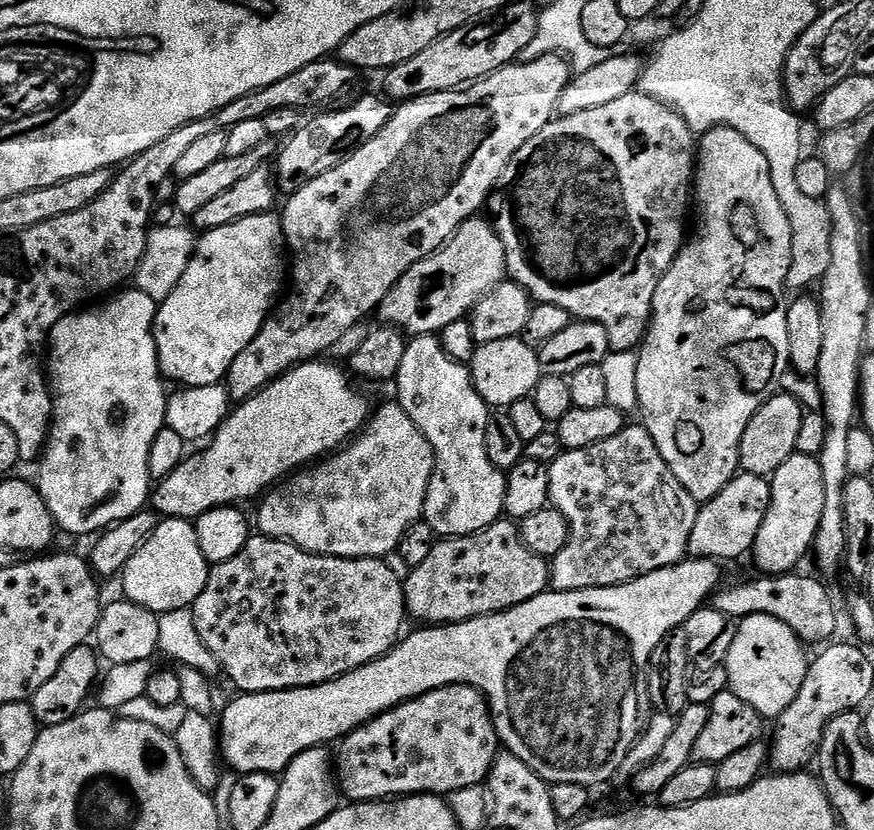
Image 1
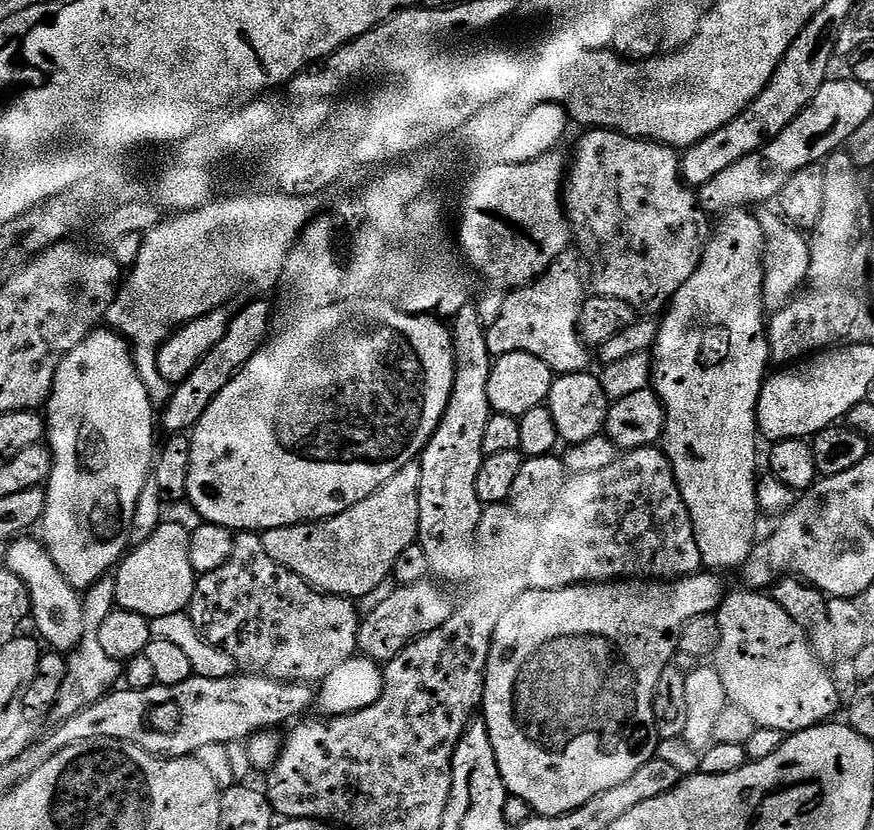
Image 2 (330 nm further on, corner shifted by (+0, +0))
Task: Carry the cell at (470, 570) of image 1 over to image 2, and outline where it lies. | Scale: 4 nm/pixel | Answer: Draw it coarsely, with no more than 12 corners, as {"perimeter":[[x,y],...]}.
{"perimeter":[[431,579],[399,585],[361,619],[369,660],[393,660],[450,618]]}

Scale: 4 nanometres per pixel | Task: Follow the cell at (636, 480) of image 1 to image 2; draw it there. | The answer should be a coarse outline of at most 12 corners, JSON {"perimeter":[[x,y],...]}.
{"perimeter":[[659,447],[569,475],[532,590],[701,571]]}

